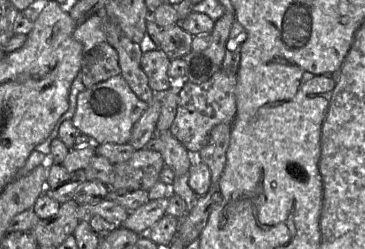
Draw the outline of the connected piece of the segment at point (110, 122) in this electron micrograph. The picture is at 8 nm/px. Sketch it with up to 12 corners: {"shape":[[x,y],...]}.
{"shape":[[121,74],[77,96],[73,125],[126,144],[148,107]]}

